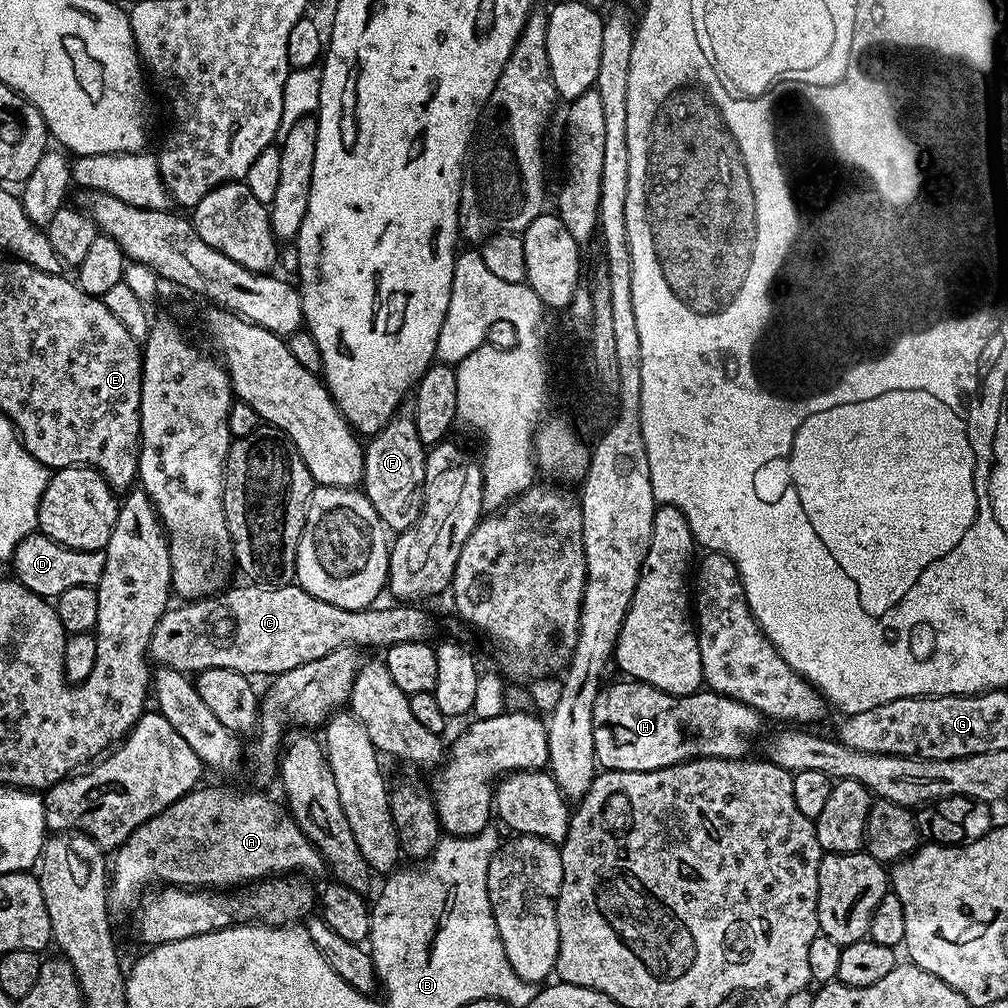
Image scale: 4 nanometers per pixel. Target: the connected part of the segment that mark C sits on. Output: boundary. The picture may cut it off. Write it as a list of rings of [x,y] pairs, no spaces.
[[[244,582],[241,588],[232,588],[229,592],[224,590],[219,594],[205,596],[203,600],[184,602],[179,606],[181,608],[169,607],[164,613],[154,630],[148,650],[151,659],[159,667],[173,668],[185,674],[221,668],[240,672],[249,678],[275,678],[298,666],[306,666],[318,658],[326,658],[326,654],[339,648],[357,646],[361,649],[387,650],[402,642],[427,641],[432,632],[432,620],[420,609],[423,607],[400,602],[395,605],[397,608],[373,606],[351,612],[342,610],[342,606],[330,606],[330,602],[322,602],[322,598],[314,598],[314,594],[295,582],[277,588],[272,584]]]

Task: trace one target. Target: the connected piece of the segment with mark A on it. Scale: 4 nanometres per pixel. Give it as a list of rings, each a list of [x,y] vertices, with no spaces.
[[[204,787],[163,808],[115,849],[116,857],[110,860],[110,900],[115,907],[135,905],[157,882],[181,888],[232,890],[268,877],[322,868],[319,852],[283,803],[275,804],[260,792]]]

